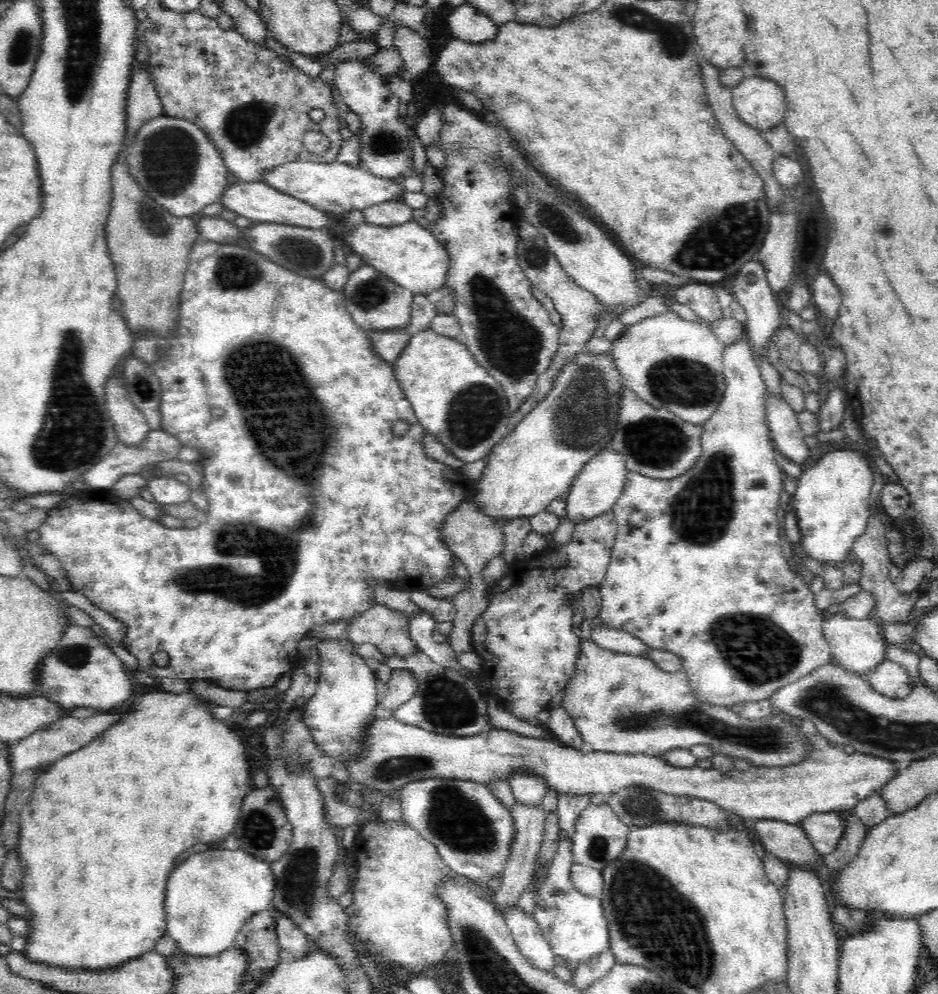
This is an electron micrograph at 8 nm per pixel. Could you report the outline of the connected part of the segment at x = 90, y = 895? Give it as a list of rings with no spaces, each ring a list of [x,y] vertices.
[[[139,688],[130,704],[130,710],[117,723],[105,730],[100,738],[93,738],[86,746],[52,763],[46,774],[40,774],[28,806],[22,808],[22,832],[20,832],[20,866],[24,868],[24,882],[20,900],[30,911],[30,932],[26,936],[24,957],[37,964],[56,965],[69,970],[102,972],[108,968],[120,968],[130,960],[155,950],[155,946],[167,932],[164,910],[166,883],[174,868],[174,858],[184,850],[203,842],[212,844],[225,840],[231,834],[241,815],[244,797],[250,792],[250,764],[246,758],[246,746],[240,734],[224,721],[217,720],[195,693],[174,694],[156,688]]]

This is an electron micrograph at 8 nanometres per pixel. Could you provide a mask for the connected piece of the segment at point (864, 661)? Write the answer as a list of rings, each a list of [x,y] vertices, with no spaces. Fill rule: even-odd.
[[[837,612],[828,619],[823,620],[823,633],[831,648],[832,659],[837,660],[849,673],[864,676],[870,668],[876,668],[876,665],[882,664],[886,659],[886,640],[881,634],[882,630],[878,621],[874,618],[853,620],[844,617],[842,612]]]

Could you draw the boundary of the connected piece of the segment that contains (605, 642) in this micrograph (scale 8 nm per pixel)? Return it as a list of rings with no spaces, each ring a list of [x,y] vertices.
[[[604,624],[592,629],[591,638],[598,646],[622,654],[644,655],[650,650],[649,646],[646,646],[639,638],[626,632],[614,630]]]

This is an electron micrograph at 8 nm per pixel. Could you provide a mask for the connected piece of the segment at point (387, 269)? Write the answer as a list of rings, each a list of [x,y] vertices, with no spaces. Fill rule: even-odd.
[[[412,220],[398,226],[382,227],[368,224],[366,221],[354,228],[349,228],[346,240],[352,247],[353,252],[358,254],[366,265],[375,267],[375,269],[390,278],[395,284],[411,290],[416,294],[430,294],[434,290],[443,288],[446,285],[446,276],[450,268],[450,255],[446,247],[434,235],[431,229],[427,229],[422,221]]]

